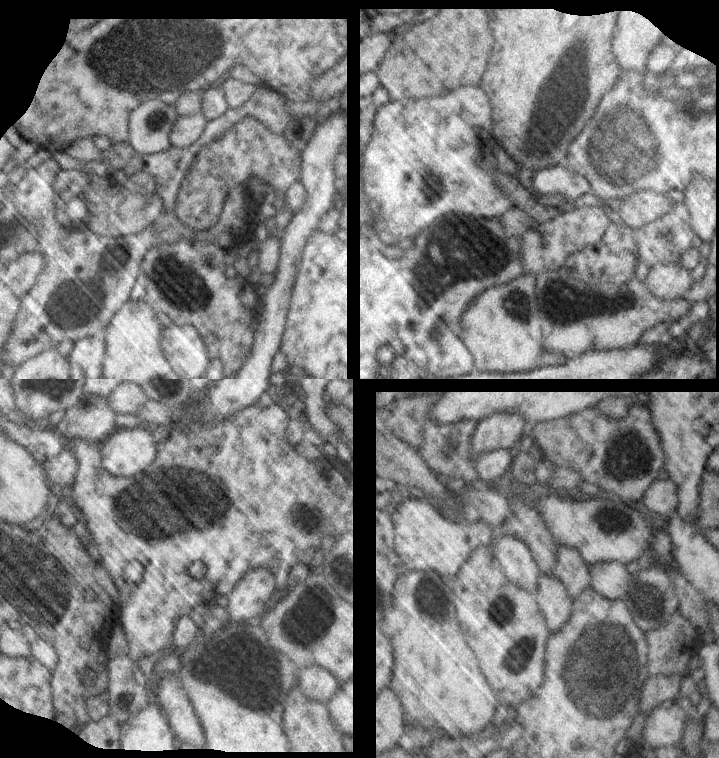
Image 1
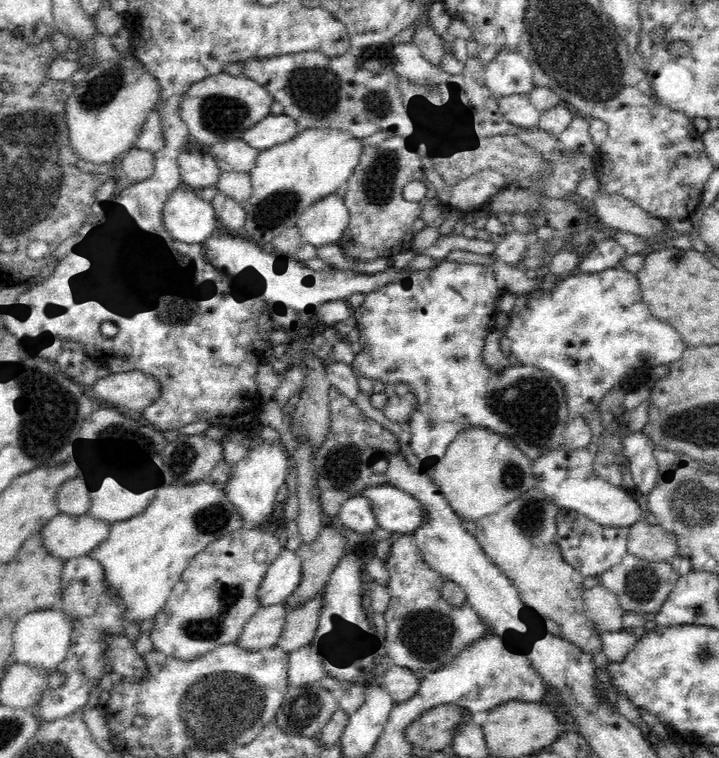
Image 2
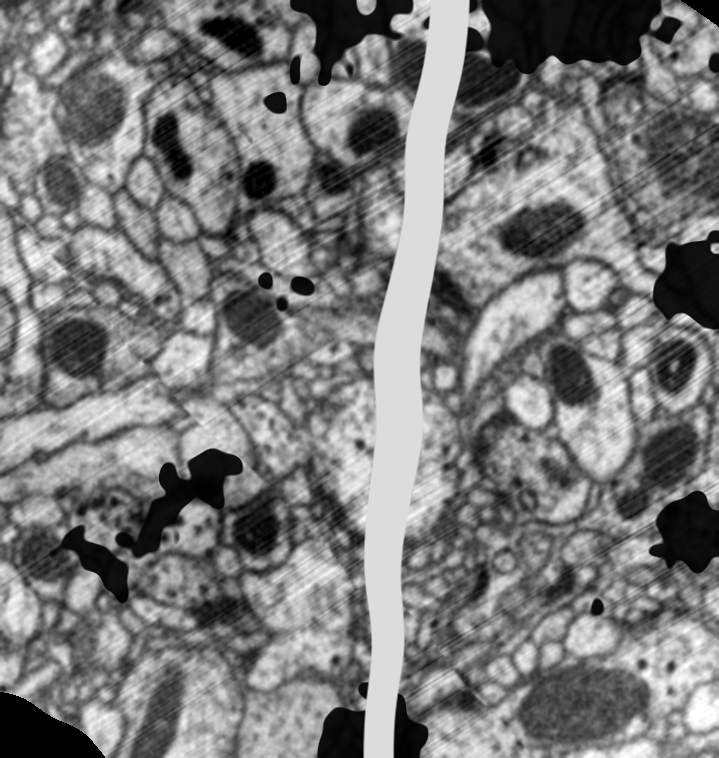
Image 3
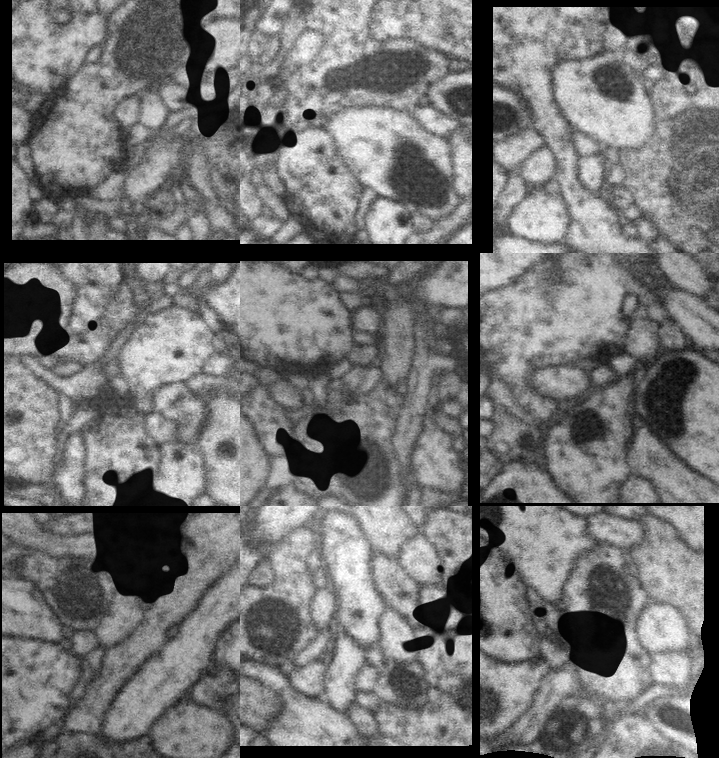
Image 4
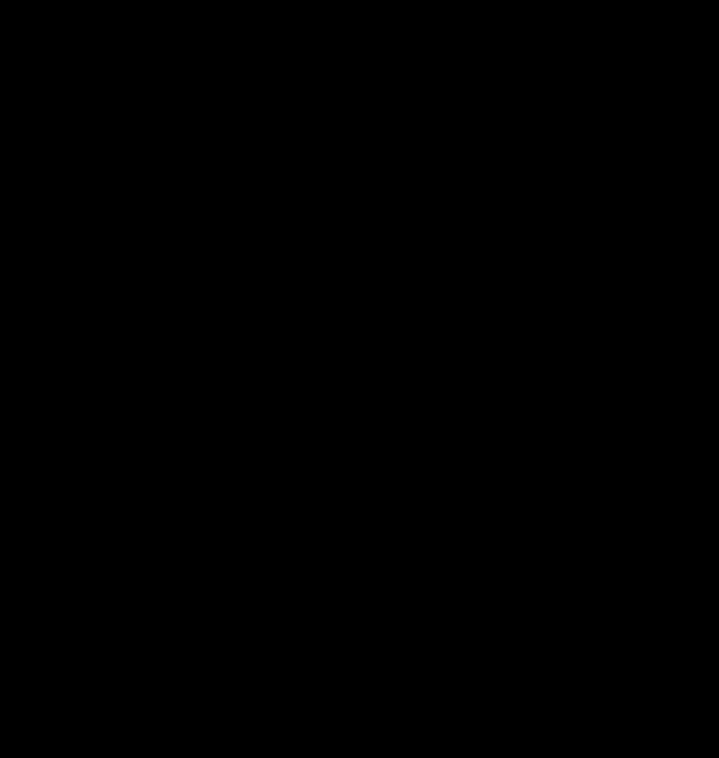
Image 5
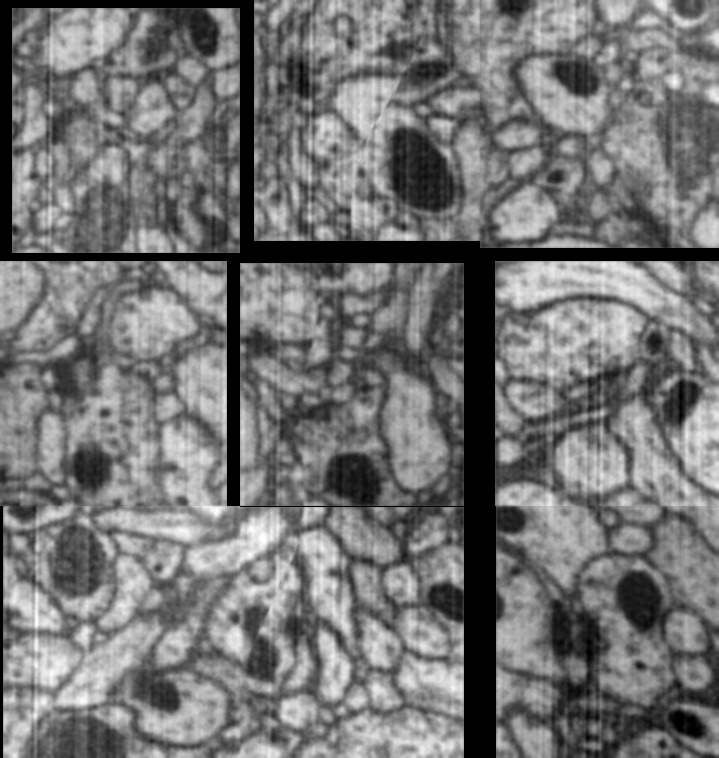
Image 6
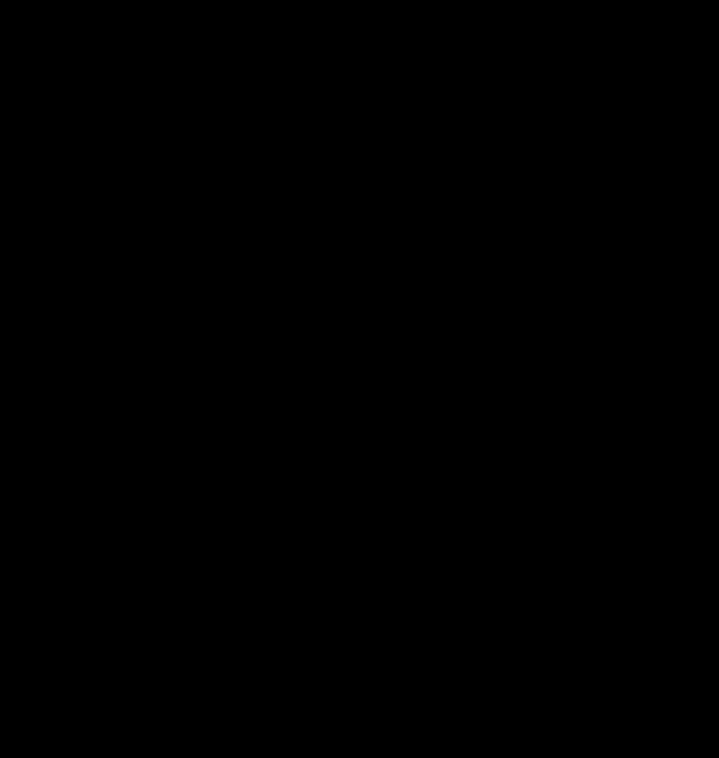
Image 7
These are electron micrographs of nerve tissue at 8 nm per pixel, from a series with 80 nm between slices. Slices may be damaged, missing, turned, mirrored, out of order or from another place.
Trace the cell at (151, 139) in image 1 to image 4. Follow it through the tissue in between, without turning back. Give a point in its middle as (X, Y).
(223, 41)

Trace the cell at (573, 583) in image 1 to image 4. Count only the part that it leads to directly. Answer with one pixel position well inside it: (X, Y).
(398, 590)

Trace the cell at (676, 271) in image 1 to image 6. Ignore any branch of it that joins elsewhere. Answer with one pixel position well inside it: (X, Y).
(131, 580)

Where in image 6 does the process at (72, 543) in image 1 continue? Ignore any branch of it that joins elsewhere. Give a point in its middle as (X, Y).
(663, 152)

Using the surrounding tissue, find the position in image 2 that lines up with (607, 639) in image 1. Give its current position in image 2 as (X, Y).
(248, 699)

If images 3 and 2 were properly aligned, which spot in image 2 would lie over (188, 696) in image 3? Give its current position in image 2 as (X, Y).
(710, 404)

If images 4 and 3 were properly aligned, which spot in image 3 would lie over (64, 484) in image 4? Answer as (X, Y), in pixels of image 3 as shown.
(144, 619)

